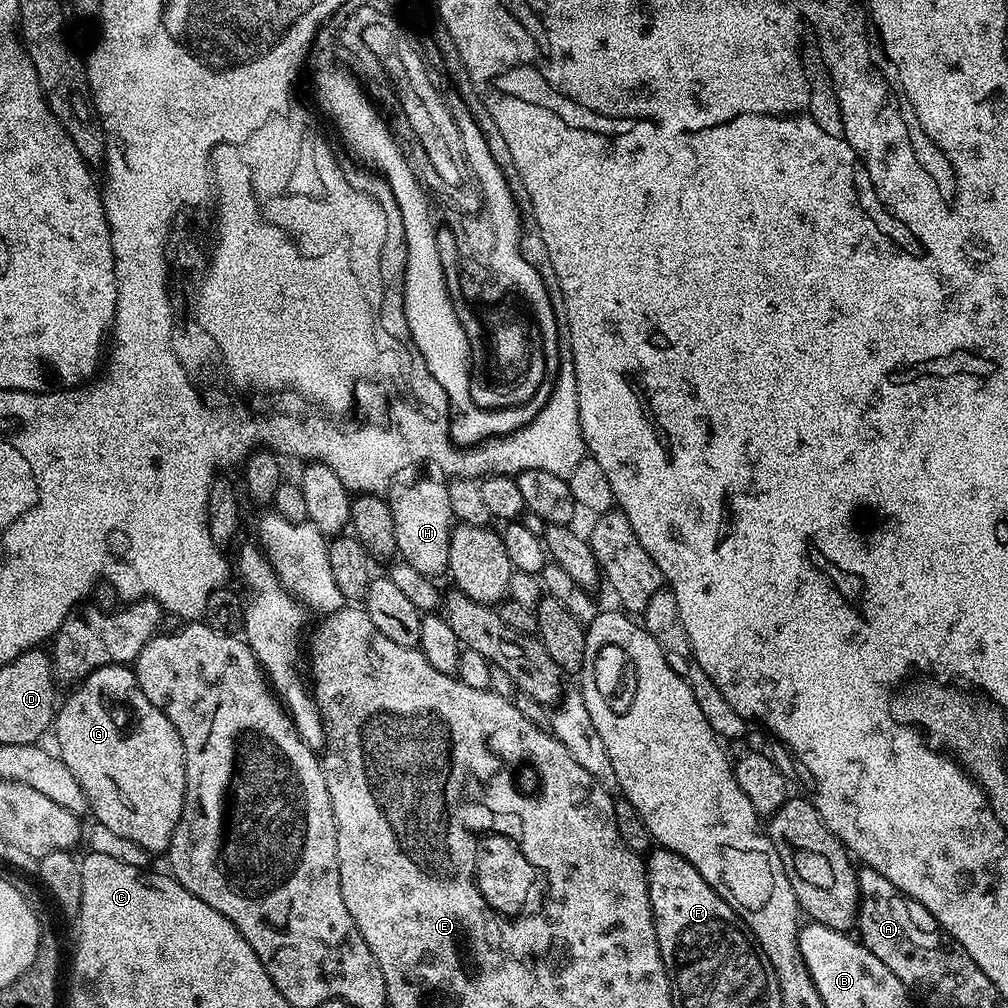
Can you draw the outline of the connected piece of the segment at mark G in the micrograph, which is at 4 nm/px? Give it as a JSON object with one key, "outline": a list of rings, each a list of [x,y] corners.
{"outline":[[[124,664],[95,668],[72,690],[65,700],[63,697],[56,714],[55,747],[70,774],[78,778],[78,786],[82,786],[86,794],[91,815],[96,815],[95,823],[114,830],[114,834],[121,838],[130,838],[130,842],[138,842],[138,846],[145,848],[149,854],[167,853],[170,838],[180,821],[186,794],[186,766],[178,730],[170,718],[166,718],[164,711],[142,694],[135,671]]]}

